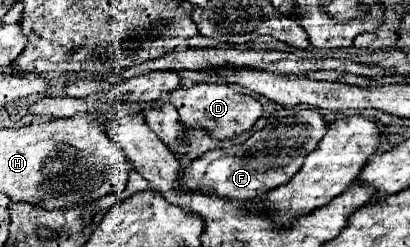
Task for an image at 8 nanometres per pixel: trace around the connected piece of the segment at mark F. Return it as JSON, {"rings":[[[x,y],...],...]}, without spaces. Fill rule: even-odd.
{"rings":[[[302,108],[298,110],[294,116],[288,118],[280,118],[268,126],[264,126],[262,130],[254,132],[246,142],[236,144],[232,148],[218,148],[218,150],[210,150],[206,154],[202,154],[200,158],[192,160],[192,164],[184,170],[184,174],[178,178],[178,186],[186,188],[186,192],[206,192],[206,196],[222,196],[222,198],[230,198],[230,200],[254,200],[260,198],[262,194],[274,190],[280,184],[286,184],[304,164],[304,156],[308,156],[316,144],[322,140],[322,136],[326,134],[326,122],[320,116],[320,112],[316,108]]]}

